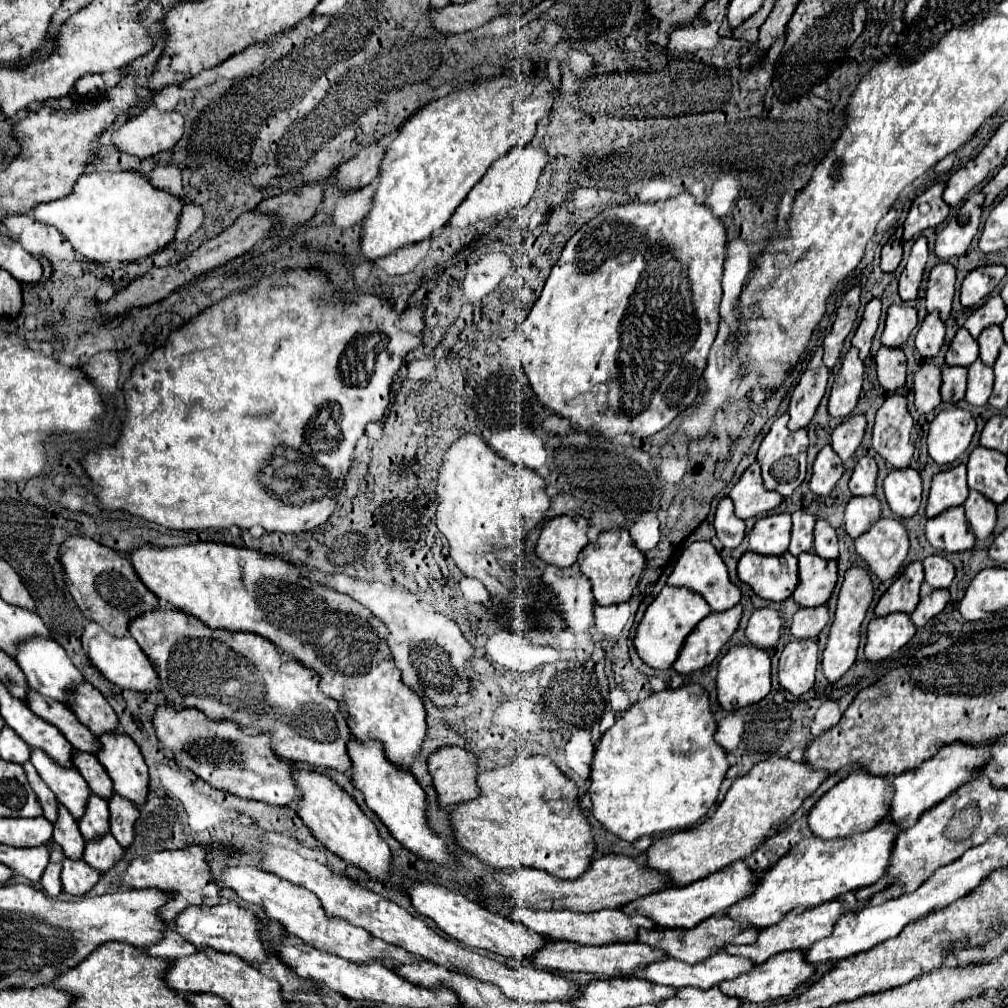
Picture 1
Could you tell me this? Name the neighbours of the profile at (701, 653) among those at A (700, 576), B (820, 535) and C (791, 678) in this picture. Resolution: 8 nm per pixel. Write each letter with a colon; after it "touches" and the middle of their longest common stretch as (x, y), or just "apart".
A: touches (727, 608)
B: apart
C: apart

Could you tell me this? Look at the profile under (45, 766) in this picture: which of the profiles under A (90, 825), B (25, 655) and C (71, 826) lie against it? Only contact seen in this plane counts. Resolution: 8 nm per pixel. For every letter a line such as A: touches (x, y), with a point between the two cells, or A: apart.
A: touches (85, 806)
B: apart
C: touches (67, 809)

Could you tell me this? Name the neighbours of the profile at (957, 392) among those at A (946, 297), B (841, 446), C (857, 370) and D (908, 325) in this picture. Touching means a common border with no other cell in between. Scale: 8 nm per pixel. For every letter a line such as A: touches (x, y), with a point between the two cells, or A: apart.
A: apart
B: apart
C: apart
D: apart

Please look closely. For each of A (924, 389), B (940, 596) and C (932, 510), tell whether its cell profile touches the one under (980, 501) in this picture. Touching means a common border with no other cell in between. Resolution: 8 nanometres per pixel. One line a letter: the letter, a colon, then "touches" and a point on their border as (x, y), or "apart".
A: apart
B: apart
C: touches (966, 497)

